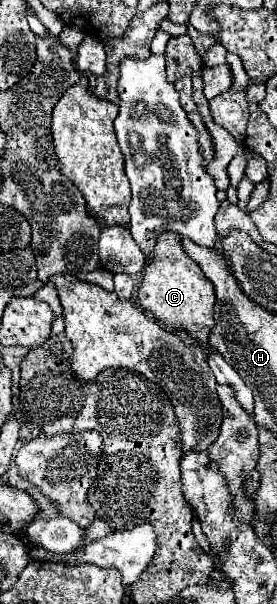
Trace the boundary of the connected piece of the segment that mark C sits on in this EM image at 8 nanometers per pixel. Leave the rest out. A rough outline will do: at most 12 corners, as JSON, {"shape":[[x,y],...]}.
{"shape":[[174,233],[158,237],[136,303],[200,343],[214,285]]}

